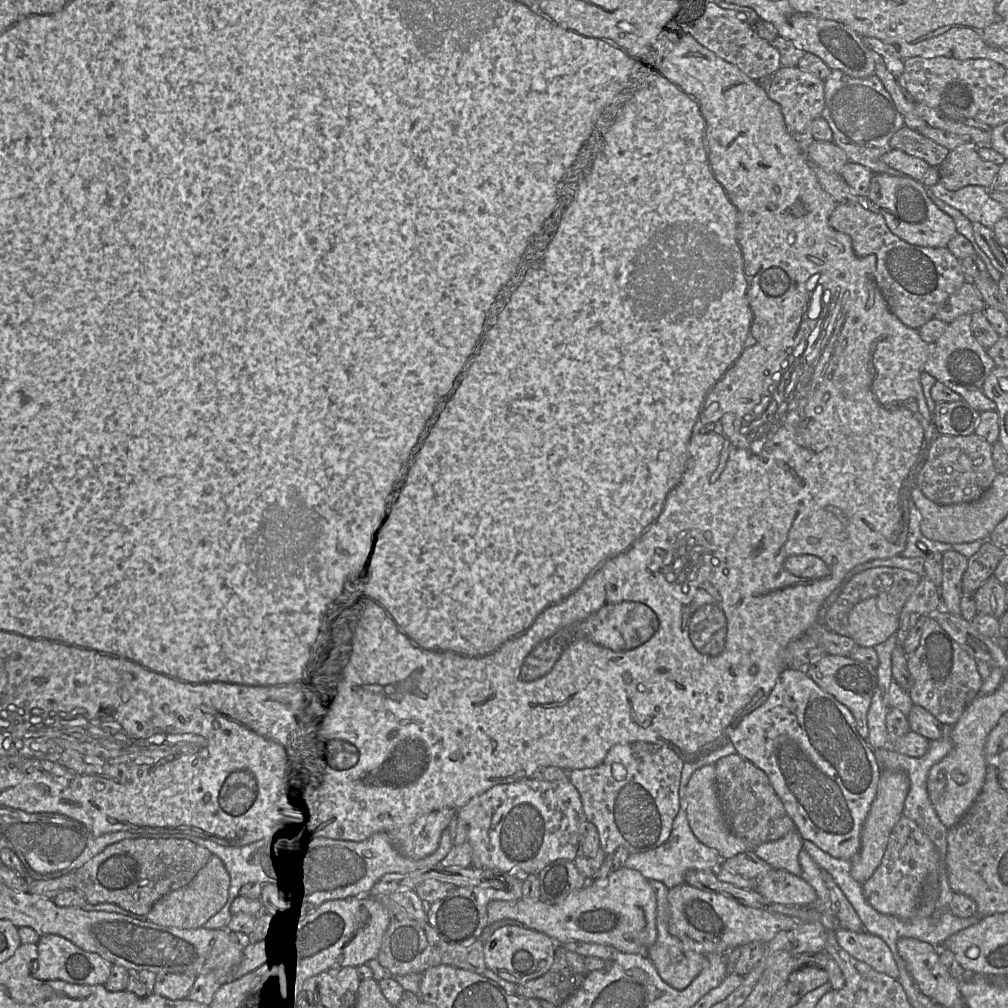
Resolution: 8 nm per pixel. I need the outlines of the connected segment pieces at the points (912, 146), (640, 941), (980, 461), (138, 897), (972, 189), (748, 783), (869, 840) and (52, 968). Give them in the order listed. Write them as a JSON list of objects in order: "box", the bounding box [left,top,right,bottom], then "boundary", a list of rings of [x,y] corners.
[{"box":[890,125,950,167],"boundary":[[[906,125],[893,135],[890,146],[892,149],[902,150],[924,160],[930,167],[939,167],[950,152],[947,148]]]},{"box":[487,867,657,956],"boundary":[[[621,867],[611,872],[604,881],[589,881],[587,884],[567,895],[556,903],[538,901],[491,901],[487,906],[487,921],[491,925],[497,921],[511,919],[525,928],[541,932],[558,945],[567,942],[588,942],[612,947],[617,952],[648,956],[649,949],[657,939],[656,895],[648,879],[638,871]]]},{"box":[917,433,998,505],"boundary":[[[975,433],[968,436],[937,435],[932,442],[927,460],[918,474],[917,485],[923,494],[942,505],[969,503],[979,499],[998,475],[992,459],[992,445]]]},{"box":[75,838,212,915],"boundary":[[[135,838],[114,843],[75,873],[75,889],[92,905],[115,904],[131,913],[146,915],[152,905],[165,895],[187,885],[205,866],[212,854],[205,848],[182,838]]]},{"box":[927,181,1007,230],"boundary":[[[939,181],[927,188],[938,199],[959,210],[971,223],[979,222],[993,230],[996,222],[1007,216],[1004,207],[991,198],[989,189],[984,187],[969,185],[956,191],[950,191]]]},{"box":[715,753,796,848],"boundary":[[[737,753],[715,764],[716,788],[725,822],[730,831],[751,848],[775,841],[796,830],[793,820],[772,788],[766,774]]]},{"box":[850,771,910,884],"boundary":[[[880,771],[876,796],[864,822],[860,835],[860,850],[850,860],[851,876],[864,884],[880,865],[886,850],[890,833],[903,815],[904,802],[910,788],[910,780],[905,771]]]},{"box":[31,935,112,985],"boundary":[[[45,935],[37,943],[37,959],[31,965],[31,974],[37,980],[62,980],[77,985],[103,985],[112,964],[96,953],[87,952],[59,935]]]}]

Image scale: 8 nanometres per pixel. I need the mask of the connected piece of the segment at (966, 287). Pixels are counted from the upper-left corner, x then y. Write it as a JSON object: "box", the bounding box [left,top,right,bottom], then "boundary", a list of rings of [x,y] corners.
{"box":[934,281,986,324],"boundary":[[[966,281],[947,299],[934,318],[949,324],[962,315],[984,312],[985,308],[986,304],[974,283]]]}

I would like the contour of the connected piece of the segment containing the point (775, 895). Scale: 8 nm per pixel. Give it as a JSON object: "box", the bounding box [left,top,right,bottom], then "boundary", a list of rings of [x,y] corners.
{"box":[755,869,817,906],"boundary":[[[772,869],[756,879],[755,890],[771,903],[788,906],[808,906],[817,900],[810,884],[783,870]]]}

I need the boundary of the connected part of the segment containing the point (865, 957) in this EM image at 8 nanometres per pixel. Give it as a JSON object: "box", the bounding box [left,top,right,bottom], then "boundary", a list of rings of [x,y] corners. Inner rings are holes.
{"box":[835,927,899,979],"boundary":[[[842,927],[836,929],[835,935],[839,946],[852,957],[879,973],[898,979],[899,969],[892,952],[879,936],[865,930],[852,932]]]}

